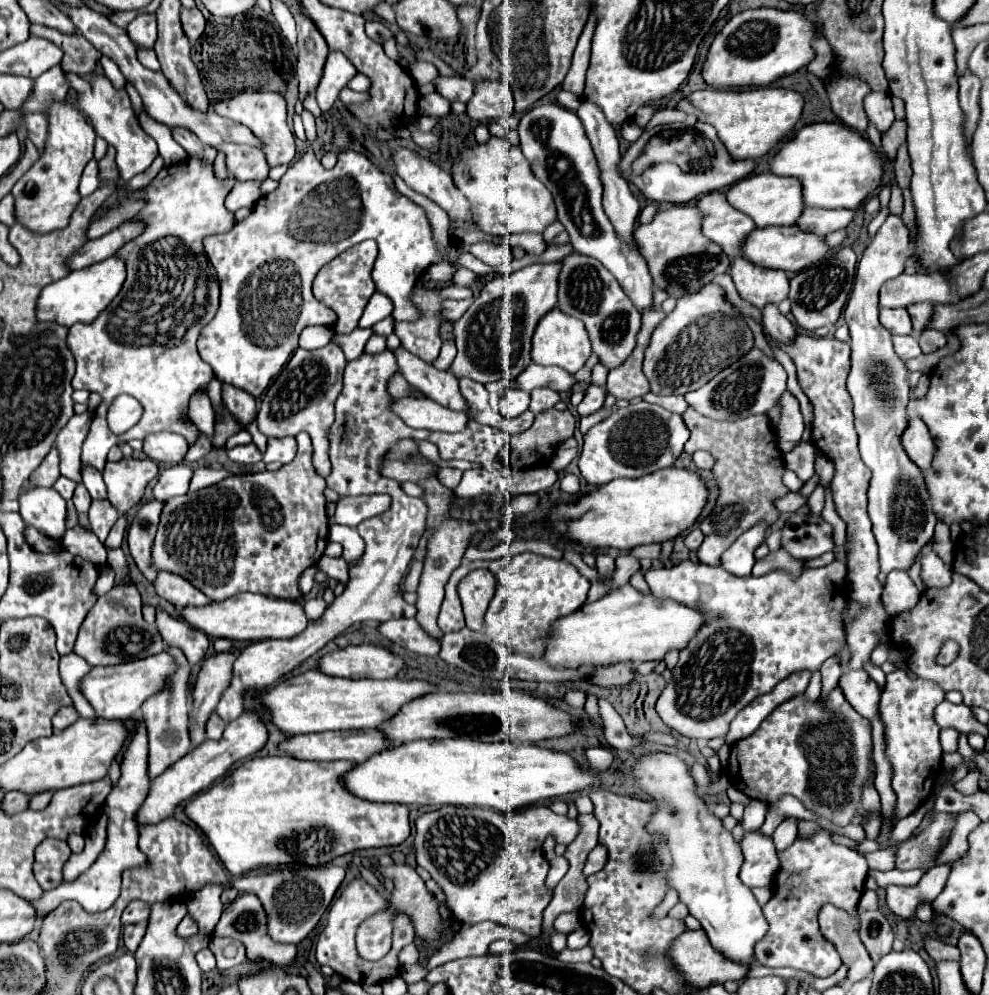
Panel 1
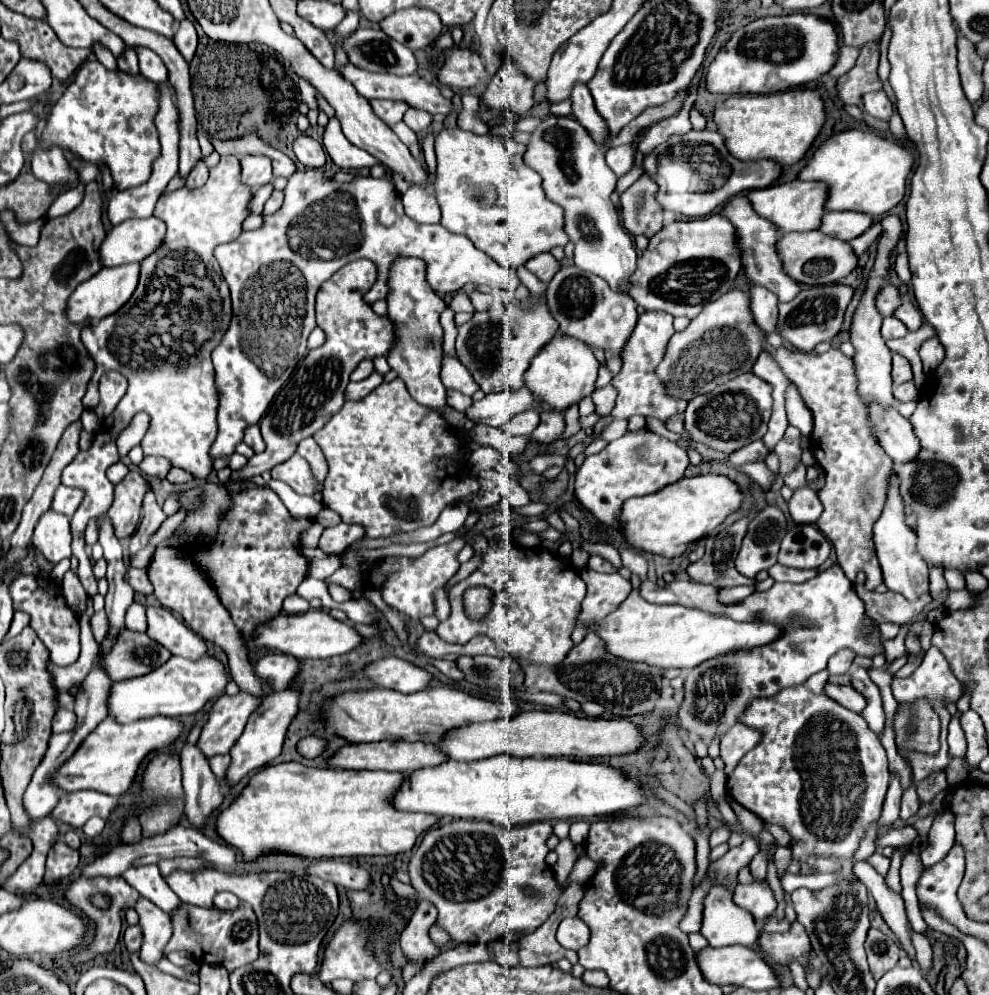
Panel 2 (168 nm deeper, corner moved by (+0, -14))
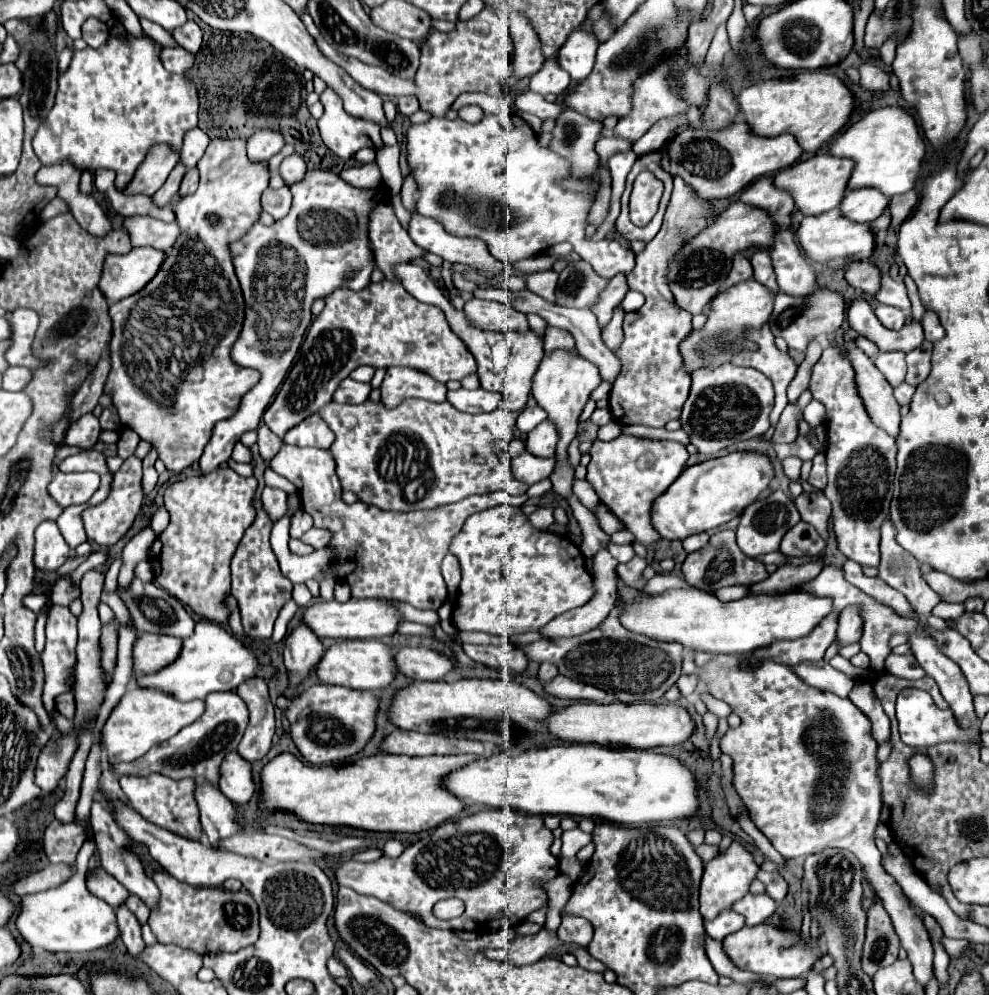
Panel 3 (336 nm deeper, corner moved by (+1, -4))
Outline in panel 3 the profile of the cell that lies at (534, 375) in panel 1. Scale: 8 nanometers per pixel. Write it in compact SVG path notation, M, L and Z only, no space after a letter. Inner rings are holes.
M457 389L457 391L447 391L447 401L465 413L487 413L487 411L495 411L499 409L501 397L499 393L491 393L485 389L475 389L475 391L467 391L467 389Z

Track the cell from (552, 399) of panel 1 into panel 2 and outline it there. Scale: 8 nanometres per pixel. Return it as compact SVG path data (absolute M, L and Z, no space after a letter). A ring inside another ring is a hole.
M544 411L540 413L540 427L532 431L532 439L536 439L536 443L550 445L556 439L560 439L562 433L564 433L564 417L556 415L554 411Z

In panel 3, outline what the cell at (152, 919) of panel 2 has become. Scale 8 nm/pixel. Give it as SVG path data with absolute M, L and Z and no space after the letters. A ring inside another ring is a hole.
M93 803L91 807L91 825L93 825L93 833L95 833L95 843L97 843L97 849L99 849L99 855L101 855L101 865L103 869L113 875L131 895L137 895L141 897L141 901L151 909L155 911L159 907L159 889L157 885L153 883L151 877L145 875L143 871L143 865L139 861L139 857L129 851L129 837L115 825L111 813L101 805L101 803Z

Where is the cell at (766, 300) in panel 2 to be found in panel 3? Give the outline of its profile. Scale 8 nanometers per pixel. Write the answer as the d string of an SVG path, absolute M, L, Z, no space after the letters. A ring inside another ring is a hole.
M755 251L751 257L751 265L753 265L753 279L759 281L761 285L767 285L767 289L771 289L773 293L777 293L777 281L775 281L769 253L767 251Z

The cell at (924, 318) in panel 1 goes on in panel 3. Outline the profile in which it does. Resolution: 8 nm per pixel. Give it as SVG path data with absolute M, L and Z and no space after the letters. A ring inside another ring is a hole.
M883 275L881 279L881 289L875 295L875 299L883 305L891 305L891 307L899 307L905 313L911 313L911 301L907 297L907 289L903 285L903 281L893 281L889 275Z

